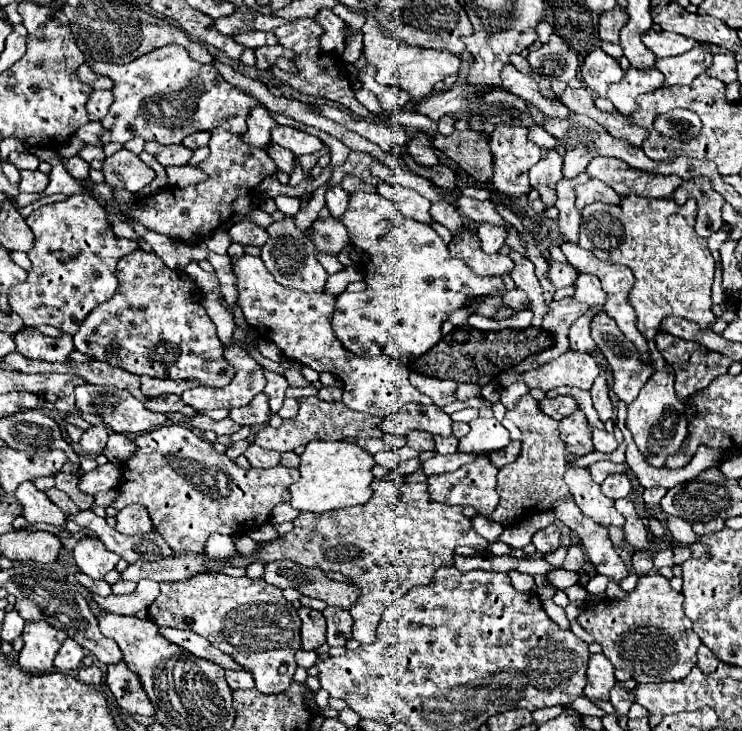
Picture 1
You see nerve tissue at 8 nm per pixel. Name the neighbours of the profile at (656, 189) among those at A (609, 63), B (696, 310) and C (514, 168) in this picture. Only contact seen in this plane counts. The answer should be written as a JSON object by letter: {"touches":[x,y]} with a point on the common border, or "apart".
{"A":"apart","B":{"touches":[646,196]},"C":"apart"}

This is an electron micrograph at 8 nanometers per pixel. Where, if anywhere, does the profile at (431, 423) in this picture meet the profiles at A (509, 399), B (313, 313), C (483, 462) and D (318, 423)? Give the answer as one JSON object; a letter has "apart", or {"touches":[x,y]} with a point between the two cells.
{"A":"apart","B":{"touches":[405,405]},"C":"apart","D":{"touches":[381,427]}}

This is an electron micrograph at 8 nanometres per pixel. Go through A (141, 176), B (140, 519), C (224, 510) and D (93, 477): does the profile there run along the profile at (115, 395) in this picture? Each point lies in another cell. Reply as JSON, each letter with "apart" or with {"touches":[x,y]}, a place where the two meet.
{"A":"apart","B":"apart","C":{"touches":[147,431]},"D":"apart"}

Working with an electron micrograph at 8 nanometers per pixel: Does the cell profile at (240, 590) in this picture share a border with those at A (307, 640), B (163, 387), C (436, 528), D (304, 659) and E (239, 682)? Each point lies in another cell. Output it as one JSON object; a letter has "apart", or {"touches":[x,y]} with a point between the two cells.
{"A":{"touches":[300,628]},"B":"apart","C":{"touches":[182,579]},"D":{"touches":[294,657]},"E":{"touches":[253,677]}}

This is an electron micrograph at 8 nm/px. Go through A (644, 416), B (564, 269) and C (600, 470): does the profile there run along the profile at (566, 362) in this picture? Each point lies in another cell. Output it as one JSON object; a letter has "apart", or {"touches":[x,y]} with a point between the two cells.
{"A":"apart","B":"apart","C":"apart"}

